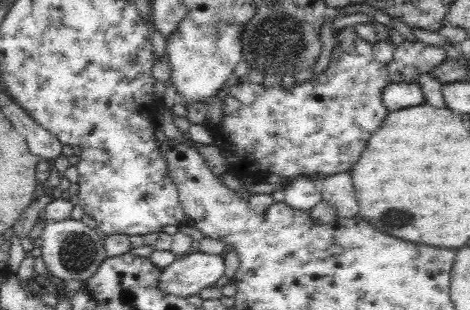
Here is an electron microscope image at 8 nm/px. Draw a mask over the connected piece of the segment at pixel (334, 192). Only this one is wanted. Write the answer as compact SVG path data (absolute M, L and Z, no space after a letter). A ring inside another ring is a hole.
M349 172L324 177L319 180L322 201L332 205L338 219L358 217L359 204Z

